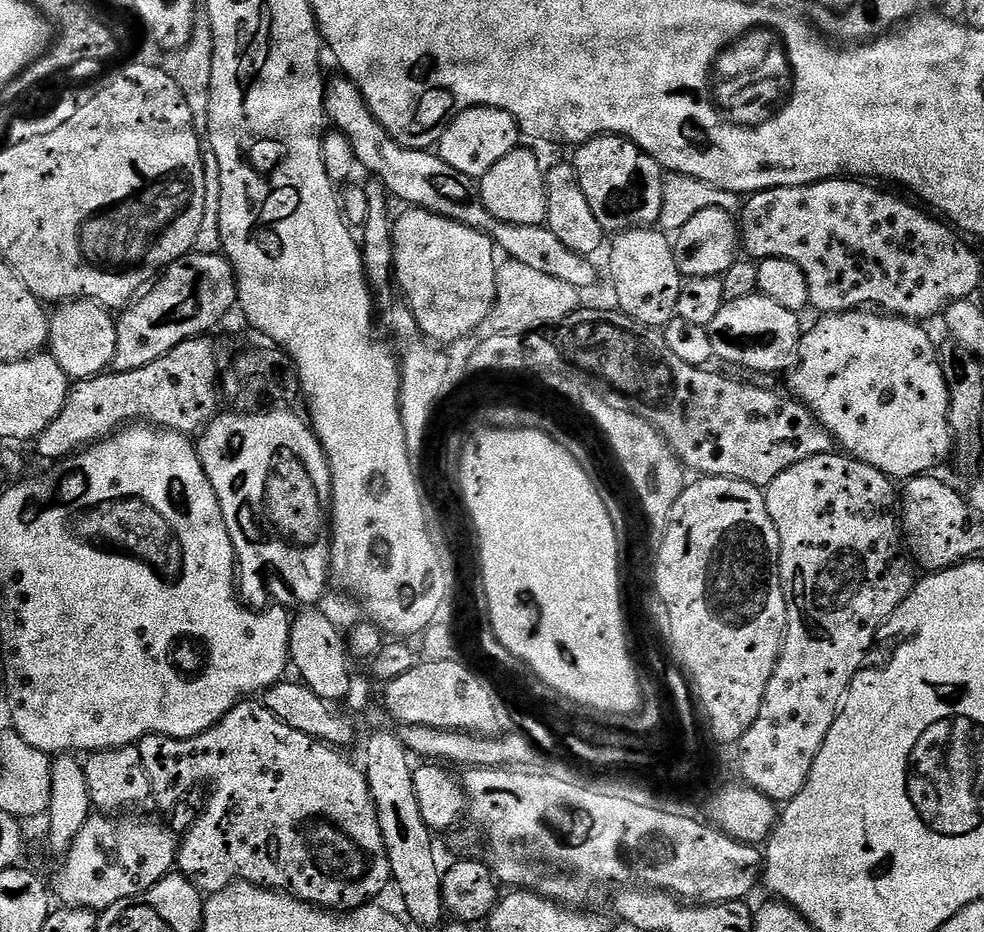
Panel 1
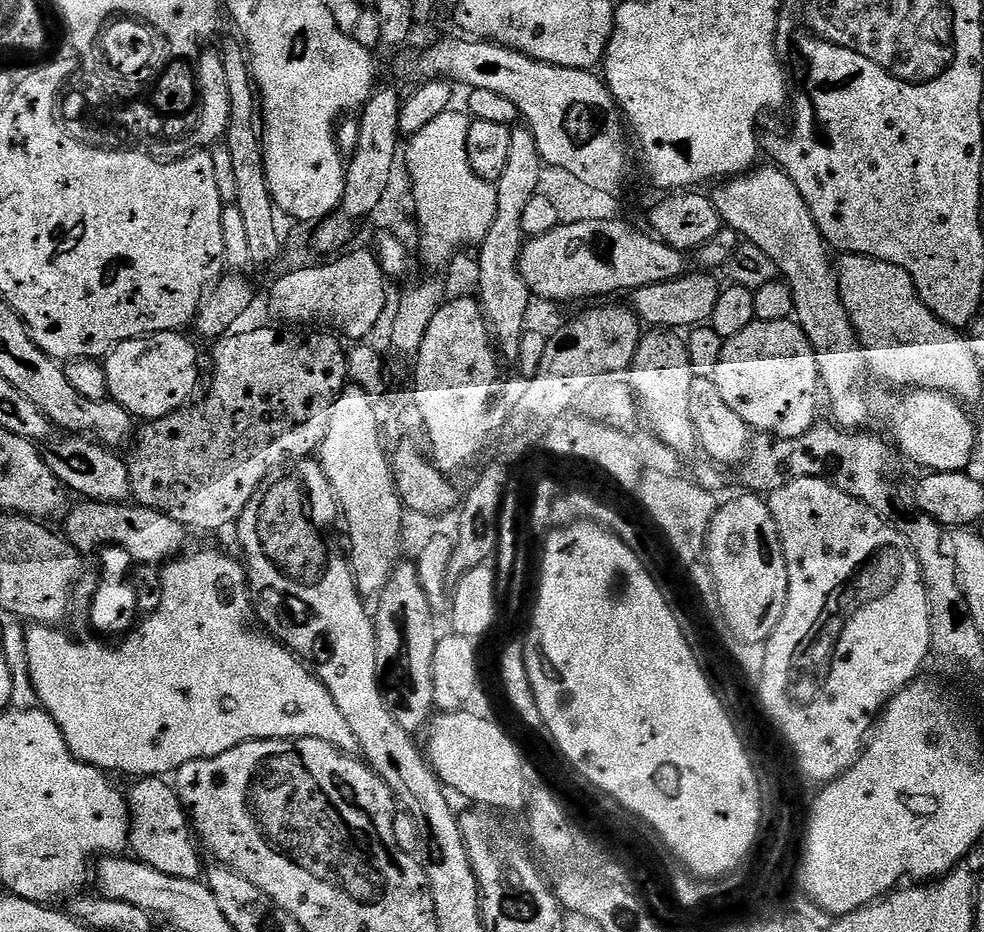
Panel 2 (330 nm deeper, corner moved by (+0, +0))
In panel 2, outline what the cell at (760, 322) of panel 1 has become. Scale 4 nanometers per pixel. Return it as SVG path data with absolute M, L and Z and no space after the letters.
M753 320L742 334L727 337L722 350L722 358L718 362L711 378L722 393L726 406L748 424L749 429L760 434L777 436L778 438L798 438L816 427L816 395L821 395L820 371L811 342L800 329L800 325L792 320L782 322L762 322Z

